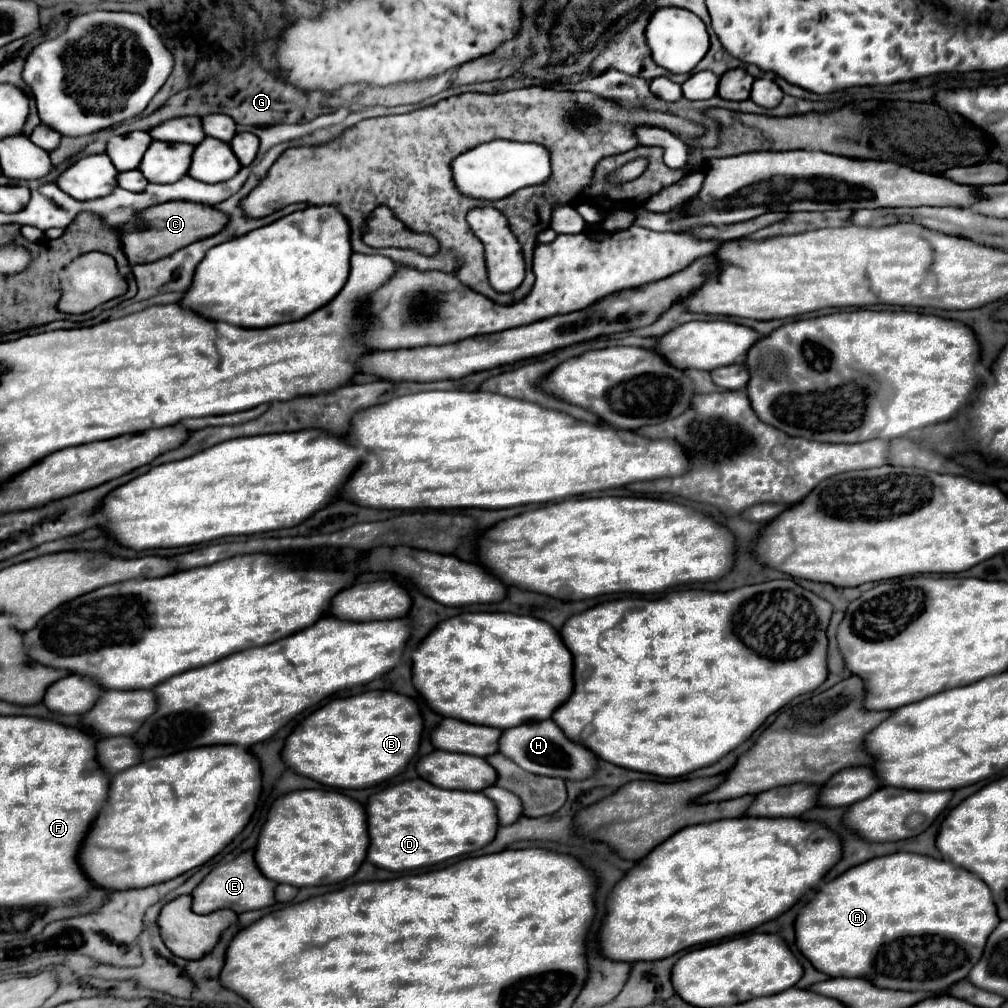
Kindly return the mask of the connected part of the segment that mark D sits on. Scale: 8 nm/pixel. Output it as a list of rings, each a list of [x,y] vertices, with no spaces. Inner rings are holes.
[[[423,778],[391,784],[365,802],[369,848],[367,860],[391,872],[433,866],[449,858],[481,850],[495,838],[495,806],[483,792],[445,790]]]

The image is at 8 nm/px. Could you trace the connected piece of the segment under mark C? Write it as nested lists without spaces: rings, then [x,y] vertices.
[[[177,200],[177,202],[165,202],[165,204],[149,208],[149,210],[143,210],[141,222],[145,224],[141,232],[139,230],[123,232],[123,250],[131,264],[155,262],[159,258],[171,256],[179,248],[185,248],[197,240],[215,236],[217,232],[221,232],[225,228],[225,224],[229,222],[229,216],[209,204]]]

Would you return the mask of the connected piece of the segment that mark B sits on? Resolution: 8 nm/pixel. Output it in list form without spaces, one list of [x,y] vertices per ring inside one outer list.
[[[371,690],[347,698],[333,698],[315,712],[311,712],[307,718],[303,718],[287,736],[281,758],[293,772],[317,780],[325,786],[341,790],[361,790],[377,786],[401,774],[419,750],[421,732],[423,718],[413,698],[389,690]]]

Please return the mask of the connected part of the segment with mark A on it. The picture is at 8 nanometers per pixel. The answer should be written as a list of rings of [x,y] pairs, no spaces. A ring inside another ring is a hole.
[[[897,852],[897,854],[889,854],[889,856],[881,856],[881,858],[873,858],[869,862],[863,862],[859,866],[849,868],[847,872],[843,872],[841,876],[837,876],[835,880],[823,884],[813,900],[809,900],[805,904],[805,908],[795,916],[795,944],[799,948],[799,952],[813,964],[815,970],[837,978],[865,978],[871,984],[875,984],[877,988],[889,988],[889,990],[907,990],[907,992],[941,992],[943,988],[953,986],[955,982],[967,978],[967,972],[971,970],[971,964],[975,964],[975,960],[979,960],[979,956],[983,954],[983,944],[987,942],[987,936],[991,934],[991,928],[995,928],[995,924],[999,924],[999,916],[995,912],[995,904],[991,900],[991,892],[987,888],[987,884],[983,884],[983,880],[979,880],[975,874],[965,872],[963,868],[945,862],[945,860],[935,860],[929,856],[919,856],[919,854],[907,854],[907,852]]]

